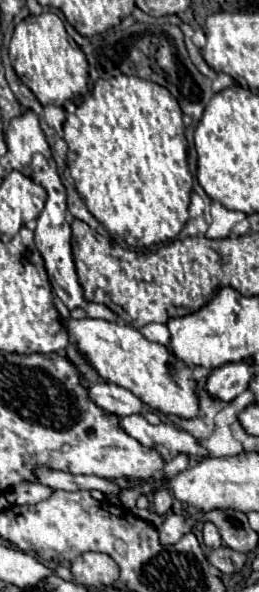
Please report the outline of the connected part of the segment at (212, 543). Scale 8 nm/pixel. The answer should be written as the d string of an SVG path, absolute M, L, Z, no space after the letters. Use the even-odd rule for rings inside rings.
M205 521L203 523L203 541L207 547L215 549L215 547L221 547L223 541L221 541L221 535L217 531L217 527L211 523L211 521Z

